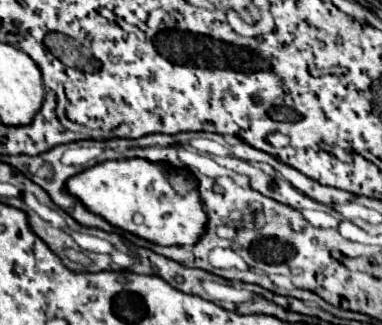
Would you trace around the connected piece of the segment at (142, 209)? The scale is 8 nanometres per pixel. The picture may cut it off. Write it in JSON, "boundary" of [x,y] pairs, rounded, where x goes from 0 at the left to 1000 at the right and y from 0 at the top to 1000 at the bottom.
{"boundary":[[[346,486],[346,492],[283,492],[178,554],[178,591],[204,609],[225,646],[267,665],[298,702],[351,720],[414,757],[503,757],[534,720],[539,658],[513,585],[487,603],[466,603],[414,505]]]}

